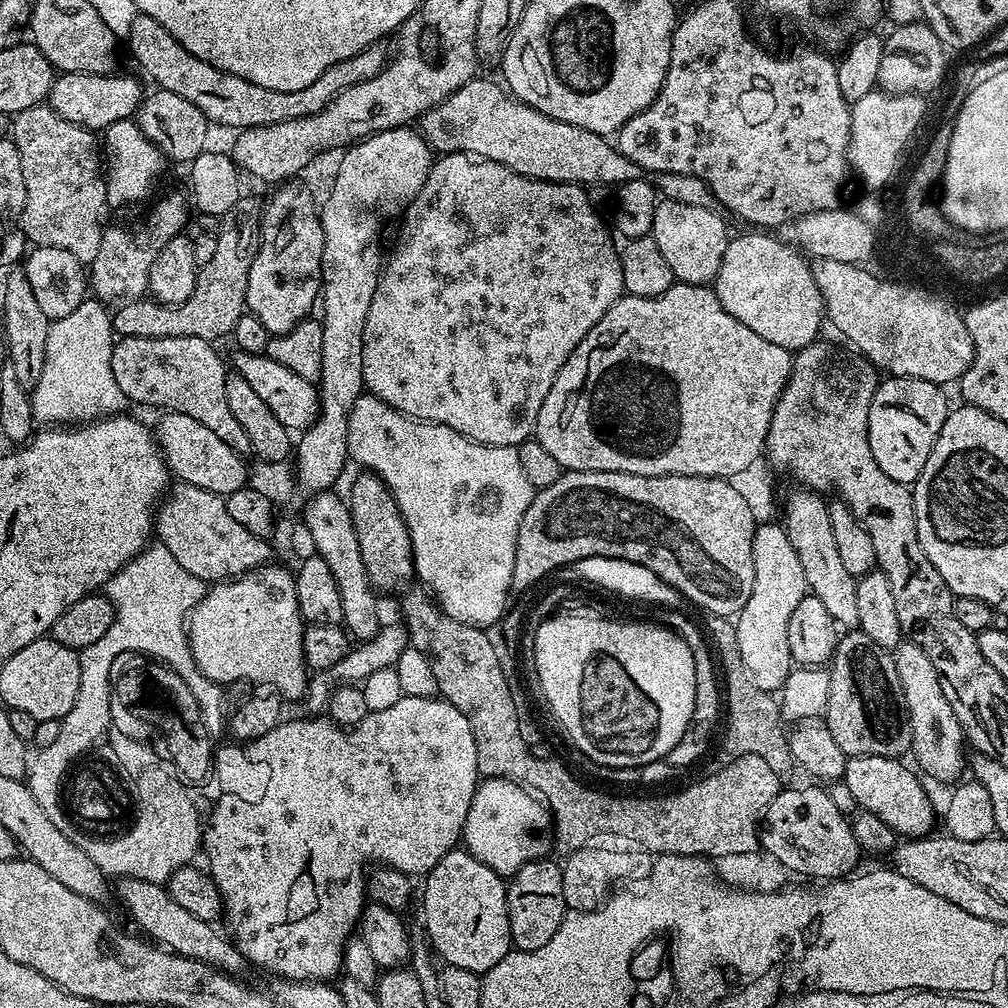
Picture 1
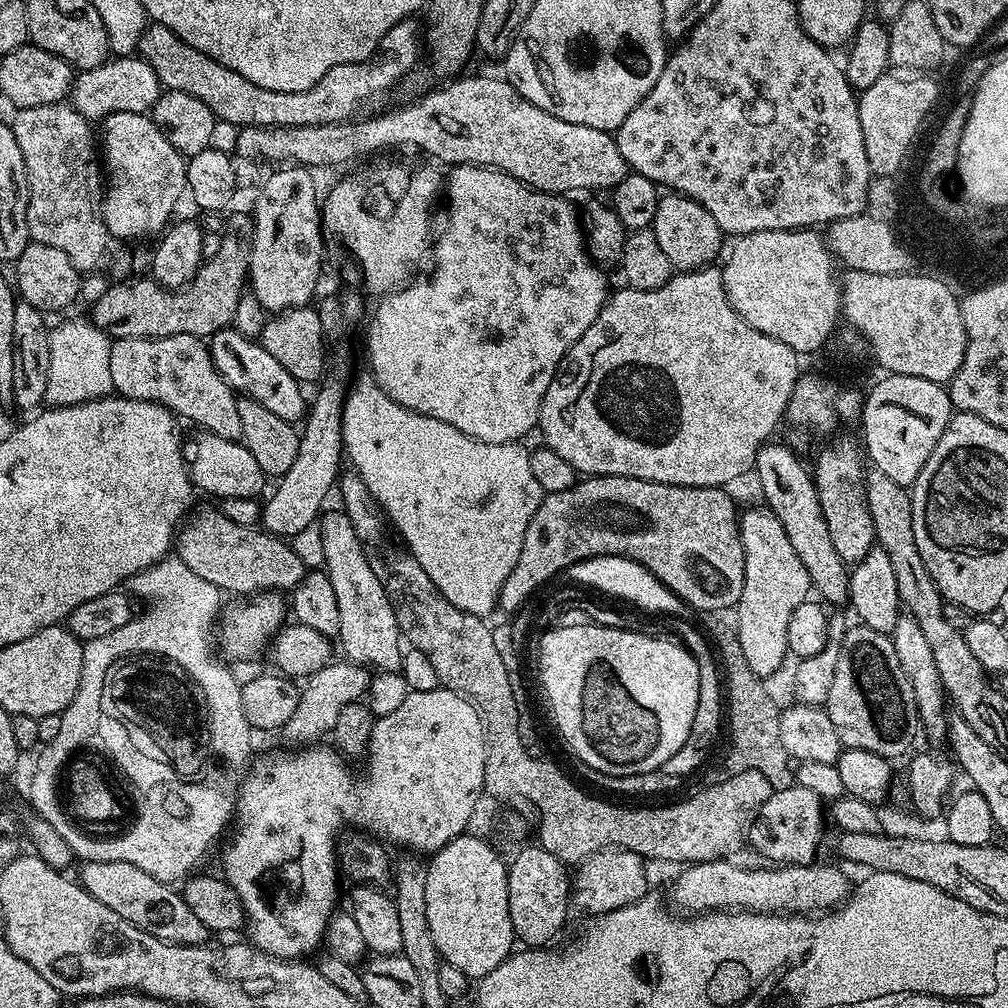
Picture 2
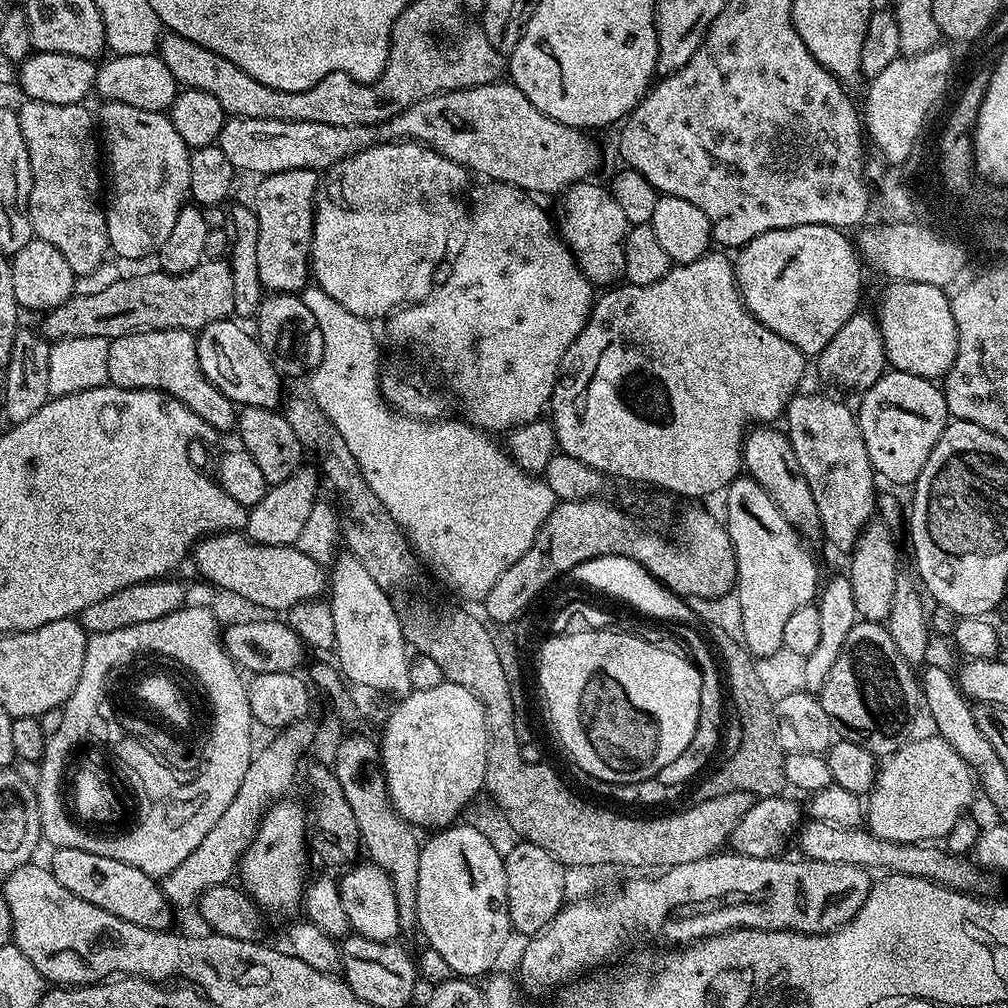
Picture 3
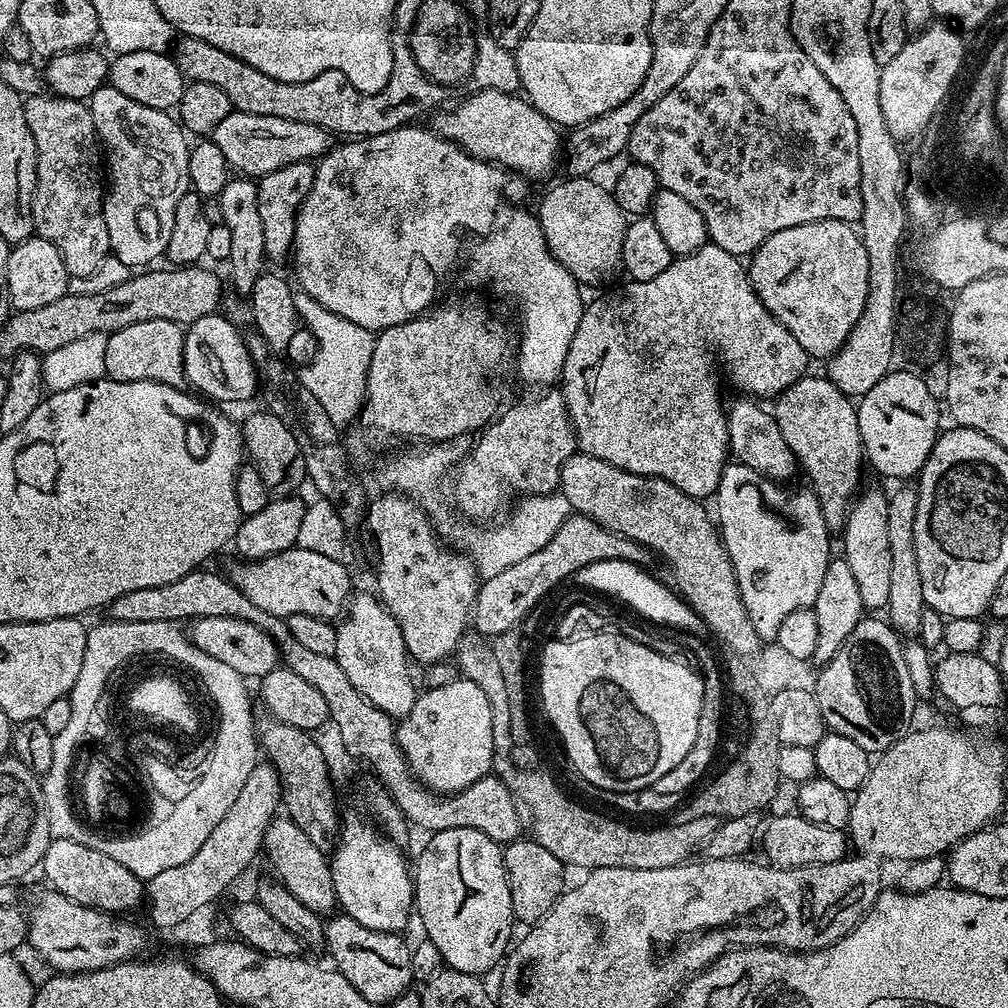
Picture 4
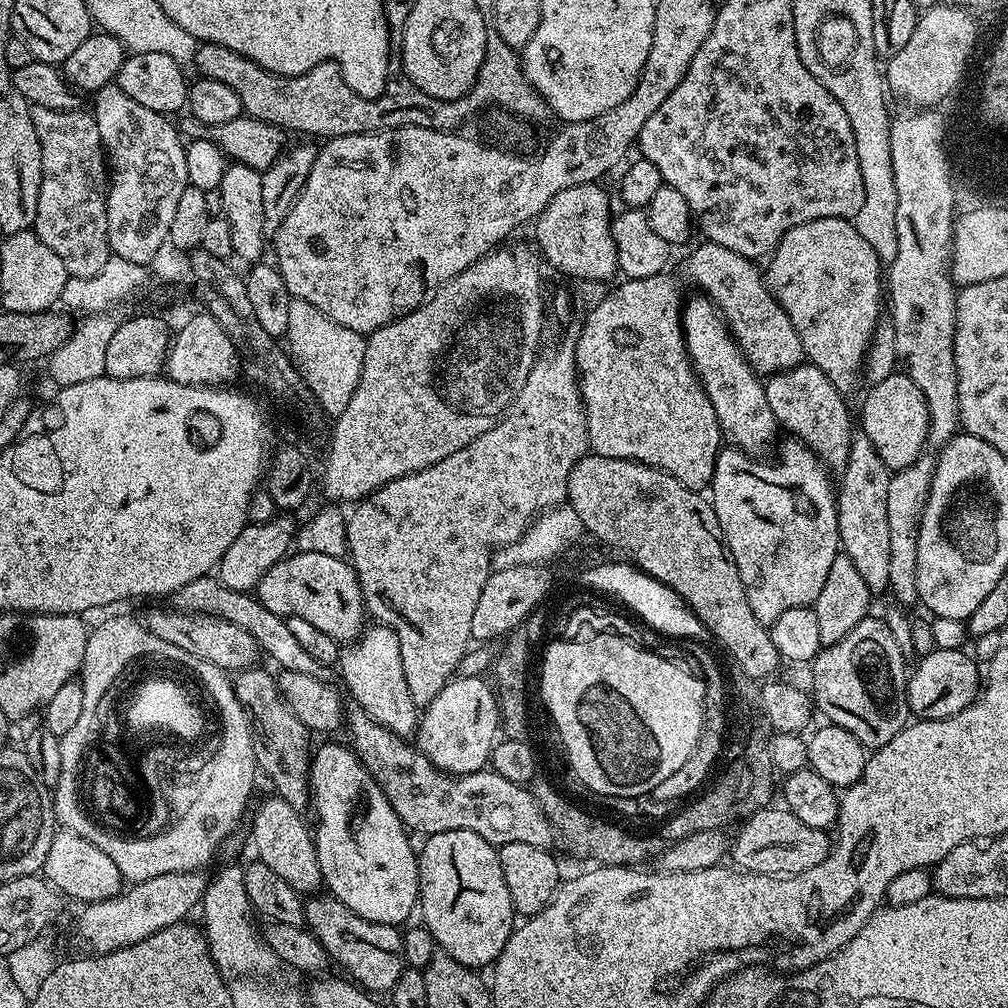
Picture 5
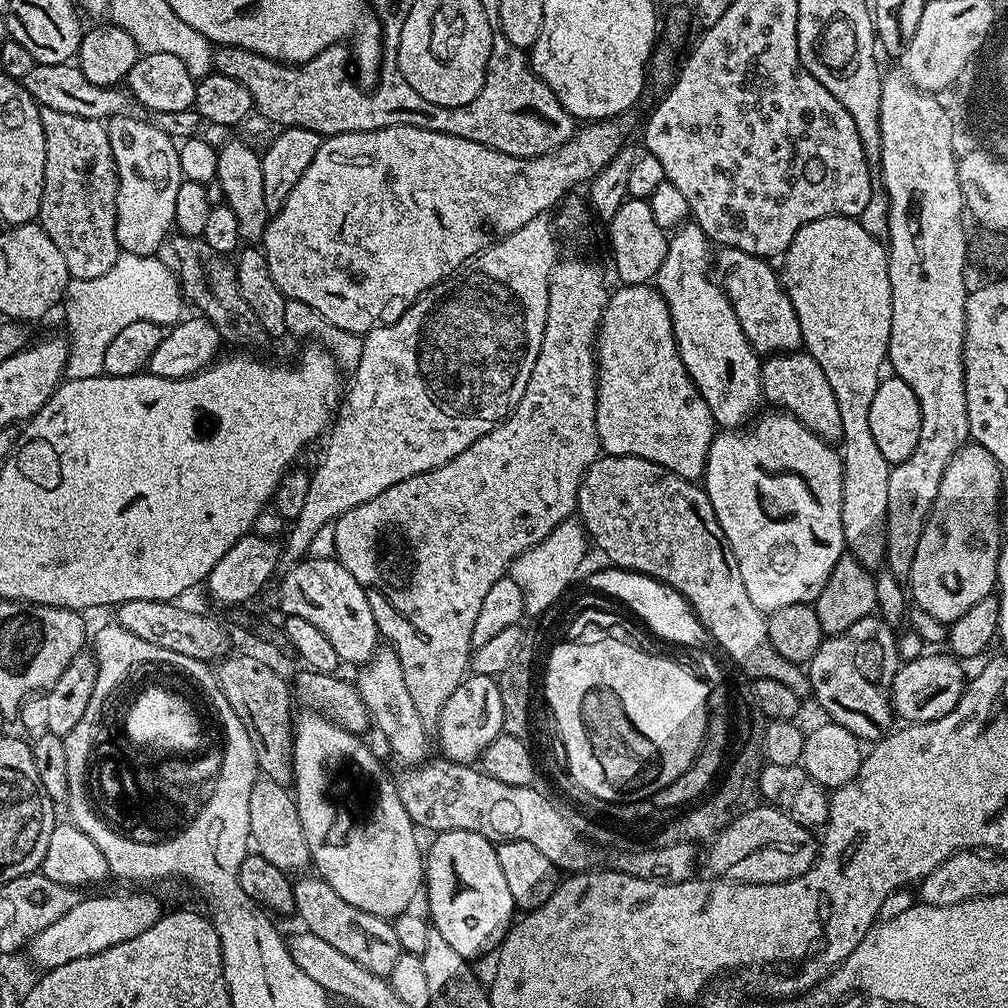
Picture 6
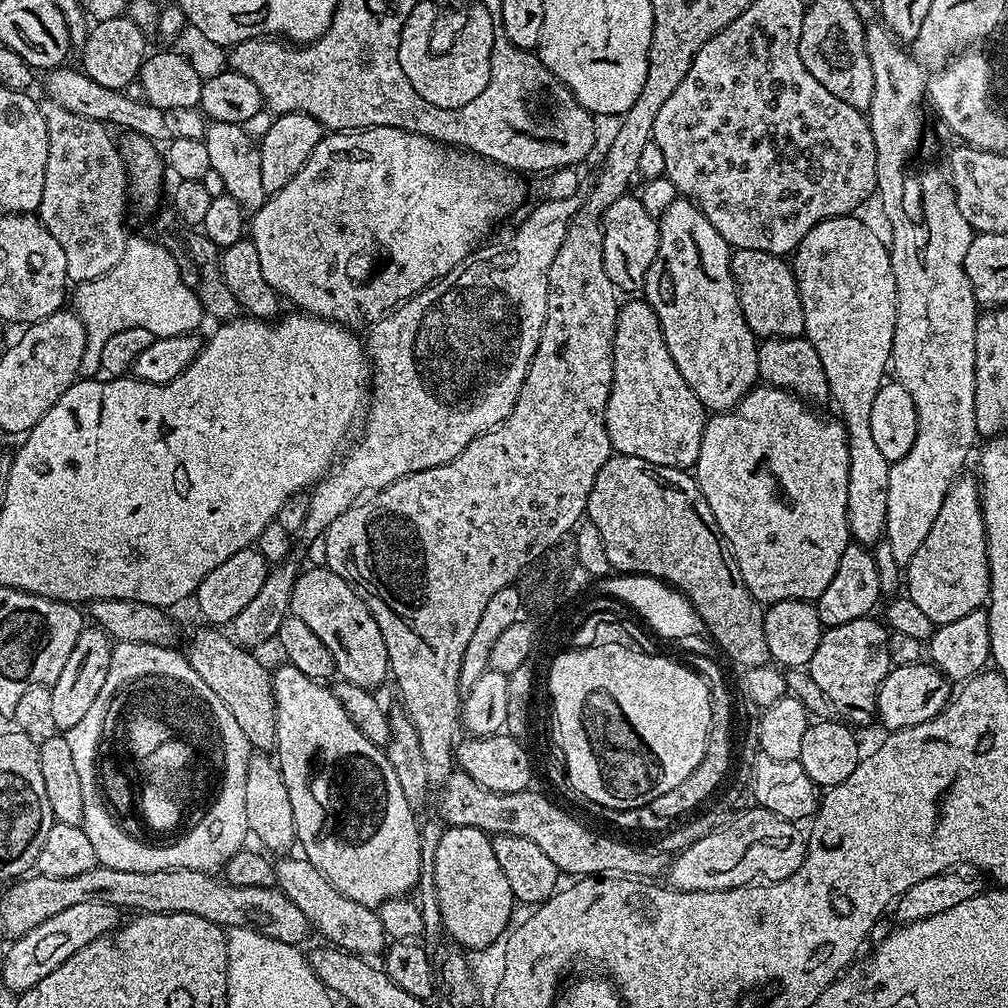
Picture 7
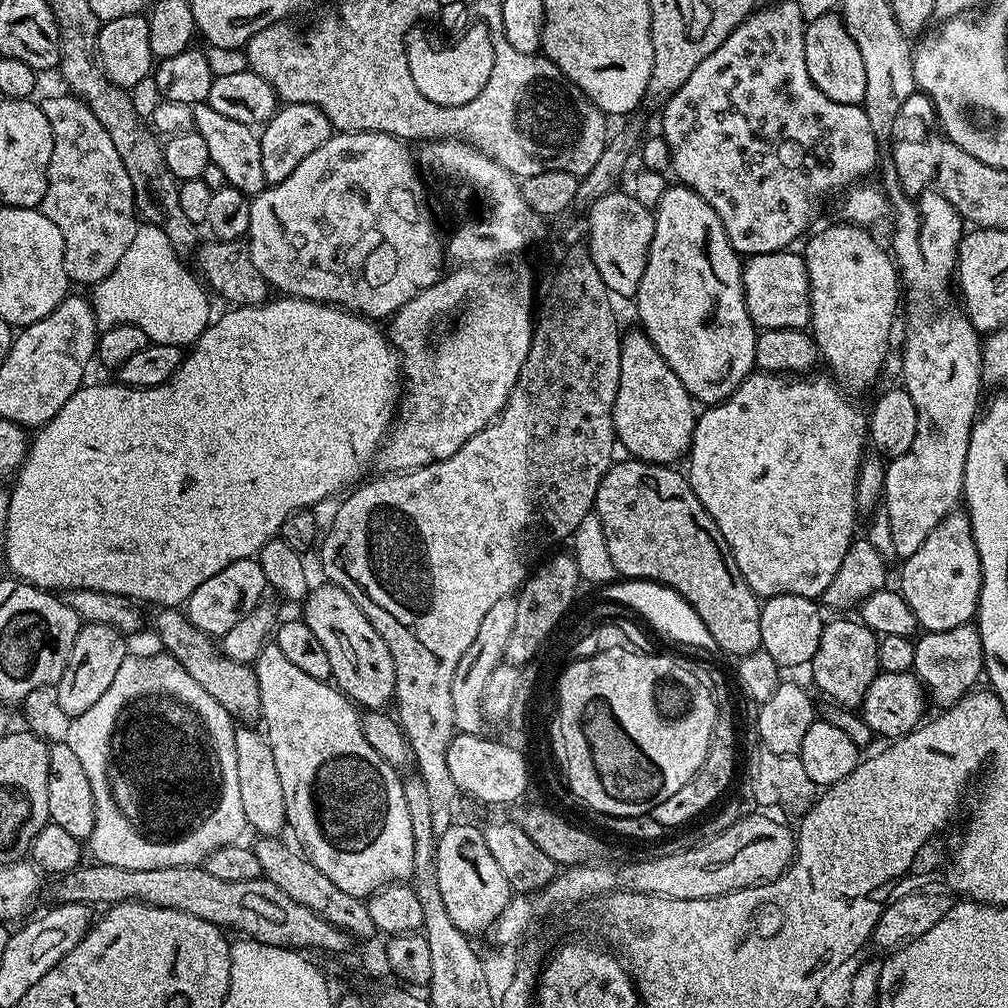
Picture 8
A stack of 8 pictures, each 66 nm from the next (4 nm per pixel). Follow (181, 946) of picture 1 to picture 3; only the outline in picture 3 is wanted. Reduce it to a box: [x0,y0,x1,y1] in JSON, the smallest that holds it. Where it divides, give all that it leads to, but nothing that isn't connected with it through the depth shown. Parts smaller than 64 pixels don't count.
[48,847,174,931]

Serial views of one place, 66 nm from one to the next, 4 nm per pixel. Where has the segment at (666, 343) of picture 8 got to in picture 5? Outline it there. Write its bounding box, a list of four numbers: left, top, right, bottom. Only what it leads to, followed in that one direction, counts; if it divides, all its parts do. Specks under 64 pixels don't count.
[682,294,778,457]

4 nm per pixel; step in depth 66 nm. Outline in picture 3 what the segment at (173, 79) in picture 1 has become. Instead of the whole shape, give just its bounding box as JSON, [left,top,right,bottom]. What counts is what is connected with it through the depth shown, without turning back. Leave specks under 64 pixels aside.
[158,20,505,126]

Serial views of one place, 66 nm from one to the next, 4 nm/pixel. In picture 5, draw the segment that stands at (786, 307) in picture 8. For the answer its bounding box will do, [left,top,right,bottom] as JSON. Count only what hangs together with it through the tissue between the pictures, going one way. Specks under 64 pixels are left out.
[684,242,805,378]

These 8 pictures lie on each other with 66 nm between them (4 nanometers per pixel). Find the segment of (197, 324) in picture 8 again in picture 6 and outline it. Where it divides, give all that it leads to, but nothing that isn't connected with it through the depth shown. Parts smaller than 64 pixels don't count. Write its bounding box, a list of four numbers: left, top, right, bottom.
[62,251,186,380]

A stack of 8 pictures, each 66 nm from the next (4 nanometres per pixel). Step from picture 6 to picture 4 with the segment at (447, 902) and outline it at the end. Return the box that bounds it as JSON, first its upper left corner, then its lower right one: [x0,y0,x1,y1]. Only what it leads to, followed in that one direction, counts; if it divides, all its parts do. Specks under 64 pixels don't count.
[414,828,514,977]

